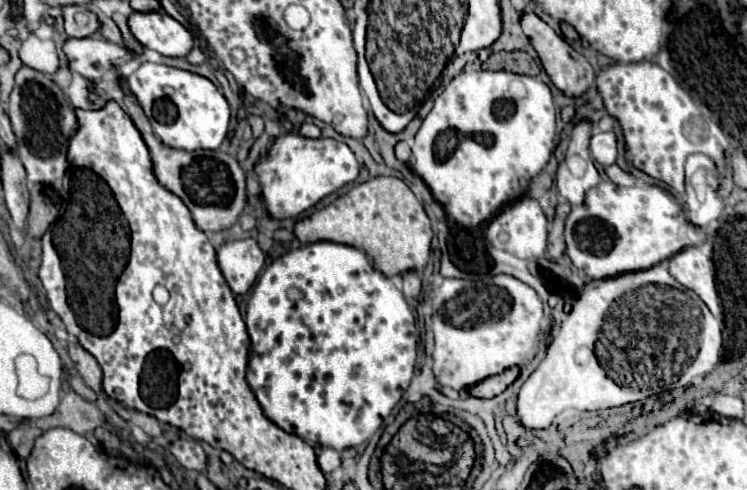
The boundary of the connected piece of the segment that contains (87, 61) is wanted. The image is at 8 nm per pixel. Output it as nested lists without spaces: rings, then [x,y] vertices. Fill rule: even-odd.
[[[93,34],[93,36],[87,36],[87,38],[81,38],[81,40],[75,40],[75,38],[69,38],[65,44],[63,44],[63,54],[69,62],[69,70],[72,72],[72,81],[70,89],[68,90],[68,97],[73,104],[73,108],[81,108],[84,110],[91,110],[100,108],[107,102],[107,100],[115,100],[121,108],[127,113],[127,108],[123,102],[123,93],[117,87],[116,80],[119,77],[119,66],[131,58],[135,58],[137,54],[121,44],[115,44],[115,42],[109,42],[105,40],[101,34]],[[93,84],[98,92],[98,97],[95,101],[89,103],[87,101],[88,85]]]

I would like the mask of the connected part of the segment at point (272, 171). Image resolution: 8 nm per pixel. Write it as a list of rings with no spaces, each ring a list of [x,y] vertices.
[[[289,132],[289,134],[277,136],[273,140],[271,148],[267,150],[267,154],[259,156],[259,160],[255,162],[255,174],[261,184],[261,200],[267,206],[267,216],[273,220],[283,220],[283,218],[299,216],[303,210],[315,206],[327,194],[353,182],[359,174],[359,162],[345,142],[339,142],[333,138],[315,138],[313,140],[313,138],[305,138],[301,134]]]

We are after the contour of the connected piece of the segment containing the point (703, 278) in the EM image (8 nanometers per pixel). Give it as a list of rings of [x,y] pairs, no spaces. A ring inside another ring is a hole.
[[[695,246],[683,248],[675,256],[671,256],[669,274],[685,288],[697,292],[697,296],[709,306],[713,316],[723,320],[723,310],[719,306],[719,298],[715,290],[713,262],[705,254],[701,254],[699,248]]]

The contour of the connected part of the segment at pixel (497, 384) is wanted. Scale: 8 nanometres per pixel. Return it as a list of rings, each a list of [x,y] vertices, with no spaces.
[[[513,366],[513,368],[505,370],[503,374],[485,378],[485,380],[479,382],[477,386],[473,386],[469,392],[471,392],[473,396],[479,396],[479,398],[493,398],[493,396],[501,394],[509,384],[513,384],[519,374],[521,374],[521,368],[519,368],[519,366]]]

